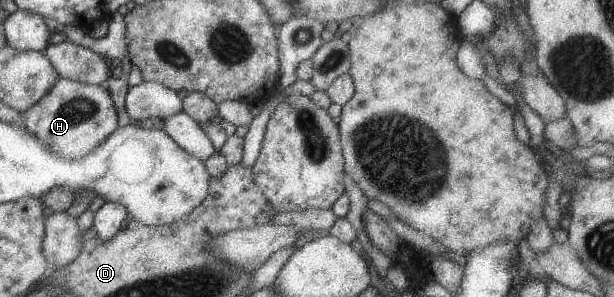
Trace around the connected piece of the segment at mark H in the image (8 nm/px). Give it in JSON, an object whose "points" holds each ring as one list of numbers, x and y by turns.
{"points":[[58,77,48,89,48,92,24,110,21,116,22,126,28,132,40,138,39,141,49,147,56,156,65,159,79,159,86,156,86,153,117,129,114,104,110,99,110,93,105,88,100,87,100,85,89,85,62,77]]}

